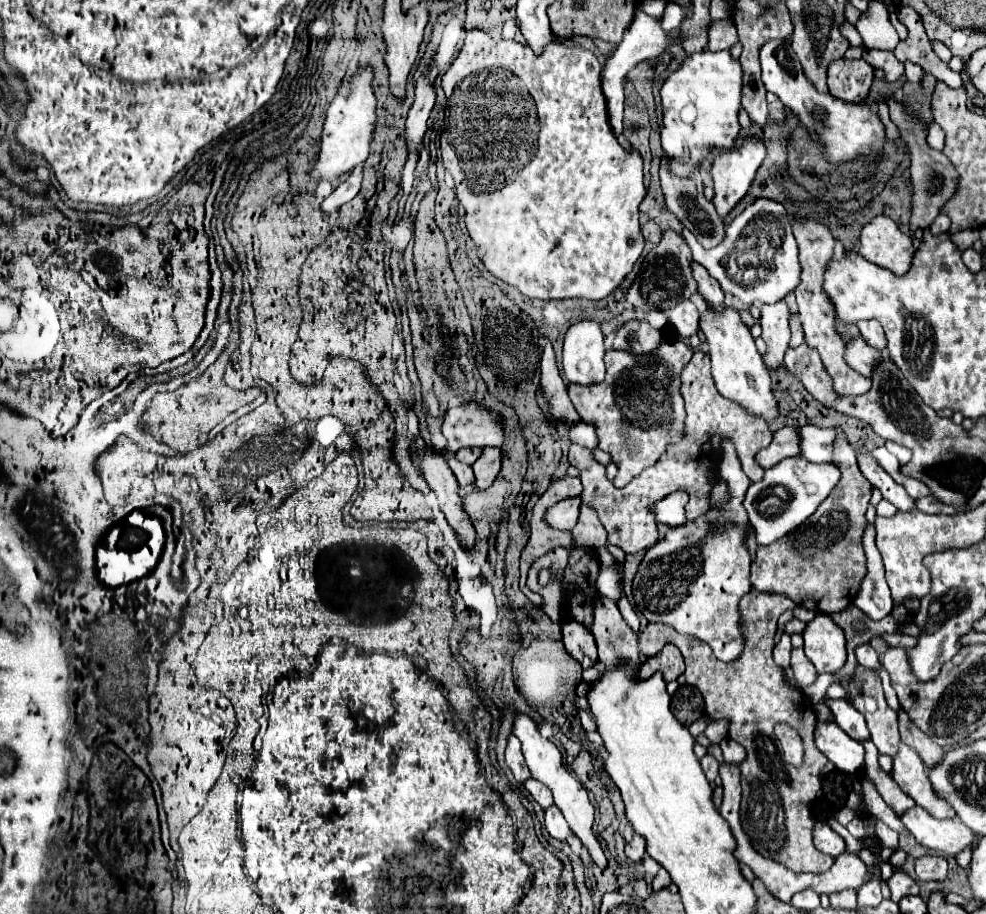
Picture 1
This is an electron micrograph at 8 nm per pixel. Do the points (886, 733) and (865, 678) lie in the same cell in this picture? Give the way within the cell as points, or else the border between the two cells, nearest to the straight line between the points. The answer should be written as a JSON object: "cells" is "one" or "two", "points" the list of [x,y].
{"cells":"one","points":[[880,701]]}

